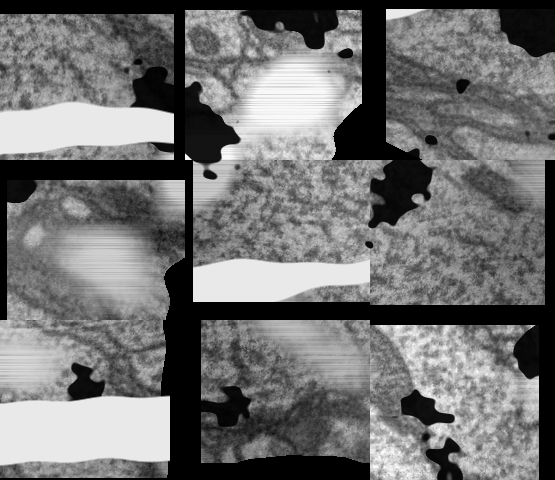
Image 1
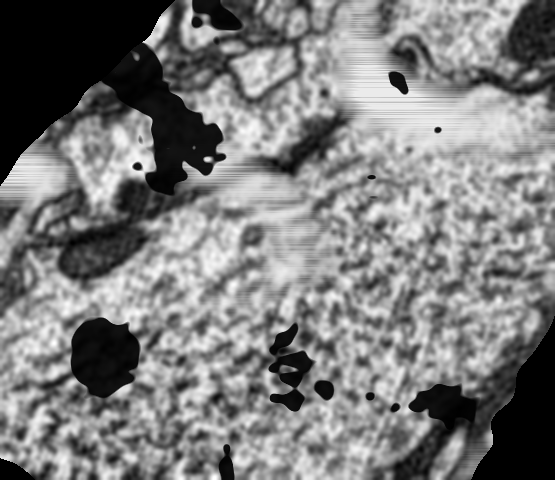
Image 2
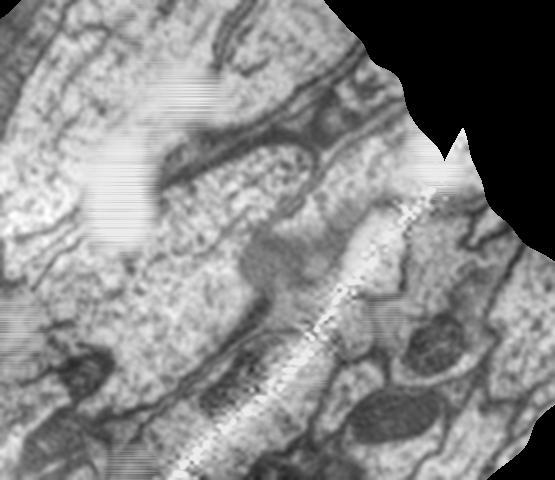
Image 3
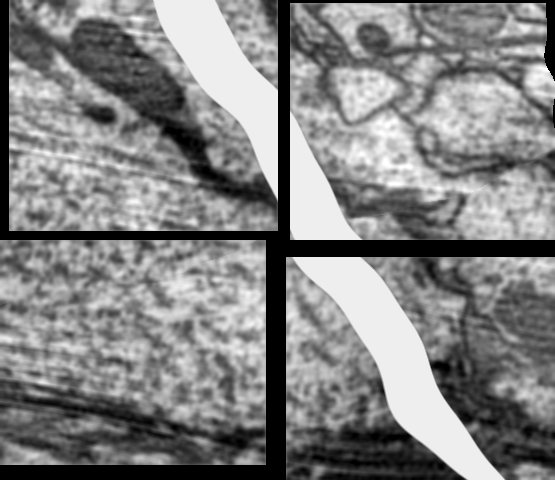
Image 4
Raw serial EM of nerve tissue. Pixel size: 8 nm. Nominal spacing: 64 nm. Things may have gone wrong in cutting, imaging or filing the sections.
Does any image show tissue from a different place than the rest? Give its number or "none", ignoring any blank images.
3

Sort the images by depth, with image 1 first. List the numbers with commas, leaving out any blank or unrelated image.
1, 4, 2

